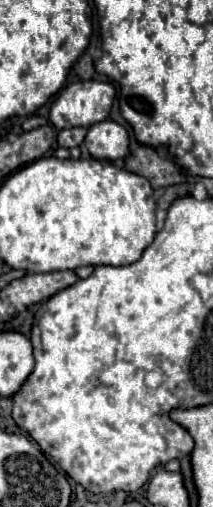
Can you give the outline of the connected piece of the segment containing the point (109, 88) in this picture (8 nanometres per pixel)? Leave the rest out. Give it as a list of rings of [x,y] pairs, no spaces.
[[[96,80],[72,82],[70,86],[66,86],[62,90],[62,94],[52,104],[52,108],[50,108],[50,122],[58,130],[62,130],[62,128],[76,128],[76,126],[90,128],[90,124],[98,124],[98,122],[108,118],[114,94],[116,94],[116,88],[112,84],[108,84],[108,82],[96,82]]]

